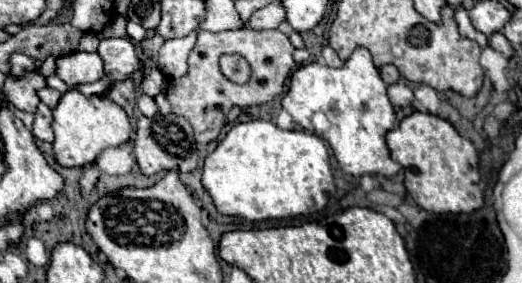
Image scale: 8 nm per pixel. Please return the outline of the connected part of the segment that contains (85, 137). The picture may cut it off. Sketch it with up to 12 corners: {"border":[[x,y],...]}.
{"border":[[76,89],[54,109],[54,155],[82,167],[126,143],[132,125],[108,95]]}

